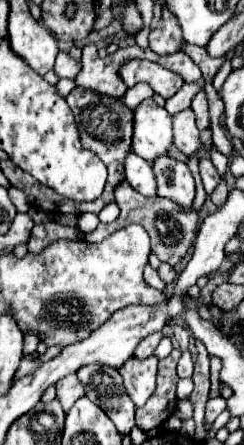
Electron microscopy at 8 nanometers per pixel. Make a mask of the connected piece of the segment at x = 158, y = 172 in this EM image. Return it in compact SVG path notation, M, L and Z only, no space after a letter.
M171 156L159 158L159 162L153 164L153 172L157 176L159 196L169 198L183 208L189 208L193 204L195 180L191 176L191 170L183 162L173 160Z

